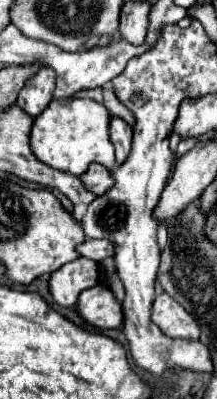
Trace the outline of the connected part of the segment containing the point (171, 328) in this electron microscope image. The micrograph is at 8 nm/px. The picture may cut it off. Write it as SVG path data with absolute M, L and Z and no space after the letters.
M161 293L153 301L153 323L173 339L199 339L199 325L197 321L167 293Z

